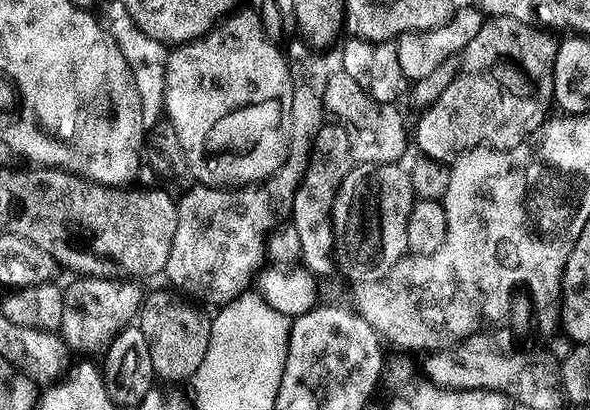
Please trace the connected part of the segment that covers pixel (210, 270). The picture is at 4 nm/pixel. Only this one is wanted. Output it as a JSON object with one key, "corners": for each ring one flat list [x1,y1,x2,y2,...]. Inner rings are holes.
{"corners":[[292,123,290,128,289,150,286,160,270,176,269,179,257,185,248,185,238,189,207,188,194,185,189,194,178,201,177,231,173,236,173,247,170,258,166,262,164,275,178,293,199,301,203,300,214,306,222,306,236,297,242,296,250,287,250,280,262,269,266,261,267,238,278,223,277,218,290,215,293,198,303,181,308,168,308,158,311,157,312,144,316,140,322,125]]}

